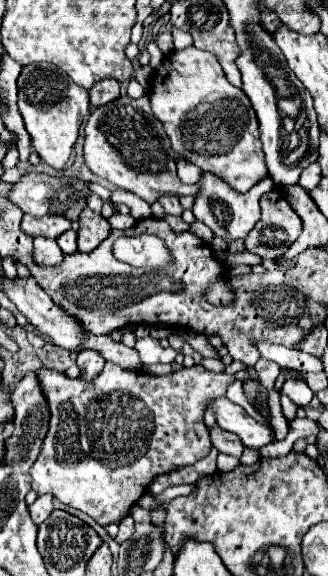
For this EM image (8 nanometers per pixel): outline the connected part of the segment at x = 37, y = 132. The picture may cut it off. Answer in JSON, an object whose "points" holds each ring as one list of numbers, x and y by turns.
{"points":[[29,64,23,68,19,80,19,112,25,130,31,136,31,146,39,158,55,170,65,170,73,144,79,136,79,126,89,112,89,92,79,88,63,70,51,64]]}

